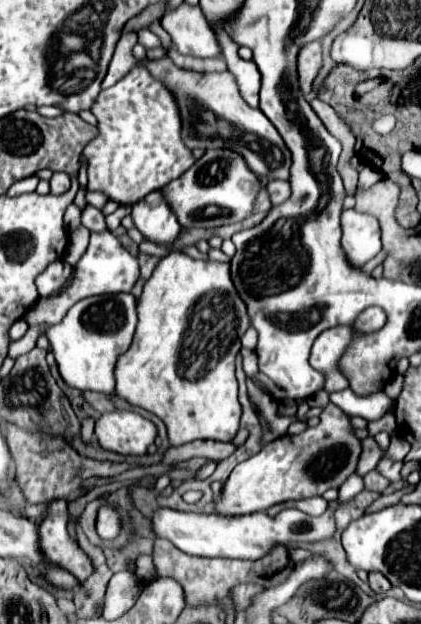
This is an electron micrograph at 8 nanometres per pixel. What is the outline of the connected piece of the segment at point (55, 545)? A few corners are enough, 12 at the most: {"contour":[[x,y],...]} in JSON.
{"contour":[[50,500],[38,548],[80,584],[94,572],[90,556],[66,530],[68,502]]}

